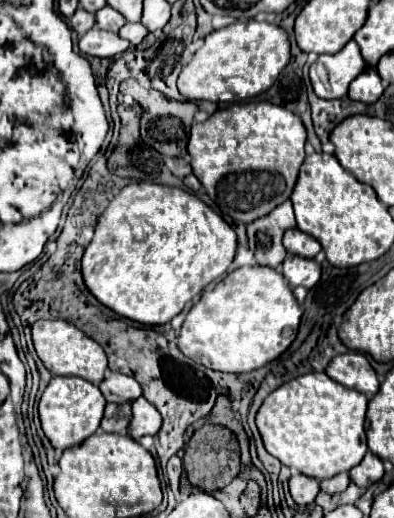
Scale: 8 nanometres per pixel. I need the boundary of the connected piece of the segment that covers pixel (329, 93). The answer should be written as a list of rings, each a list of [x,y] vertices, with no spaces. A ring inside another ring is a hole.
[[[355,40],[337,54],[323,54],[311,66],[311,84],[319,98],[335,100],[347,96],[349,84],[367,68]],[[321,72],[327,74],[321,74]]]

